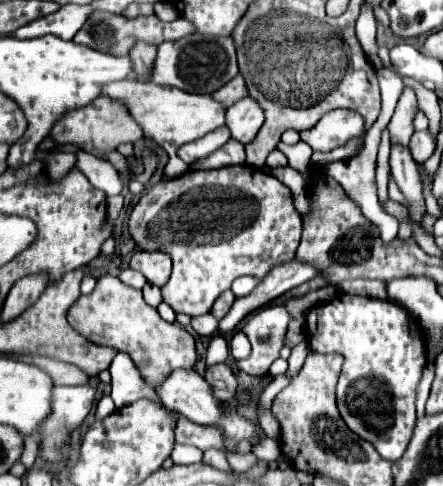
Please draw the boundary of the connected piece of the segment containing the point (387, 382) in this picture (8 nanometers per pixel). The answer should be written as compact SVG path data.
M339 294L331 302L315 306L307 314L307 340L311 350L324 353L337 350L345 356L345 364L337 384L337 408L341 418L357 436L365 438L375 446L375 450L389 462L395 462L403 456L415 428L415 400L417 386L427 362L425 354L425 336L419 324L409 316L409 312L395 302L367 298L367 296L349 296Z

